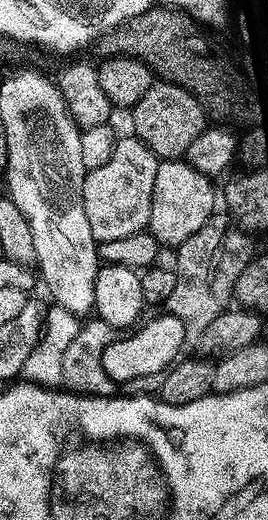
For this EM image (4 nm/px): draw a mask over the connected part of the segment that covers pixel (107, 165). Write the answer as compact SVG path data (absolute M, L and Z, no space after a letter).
M117 138L108 160L87 172L84 184L79 184L78 196L97 244L114 241L118 237L130 237L130 233L147 228L157 162L157 155L149 151L141 139Z

